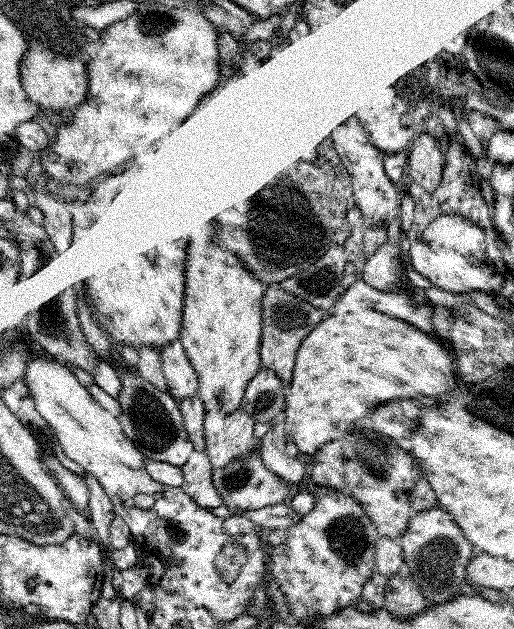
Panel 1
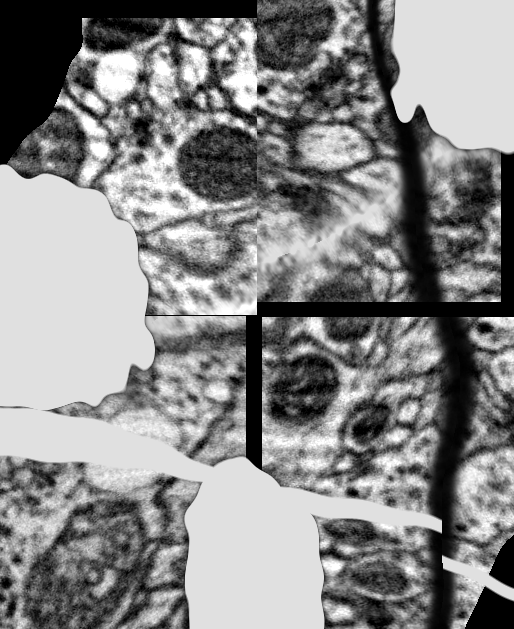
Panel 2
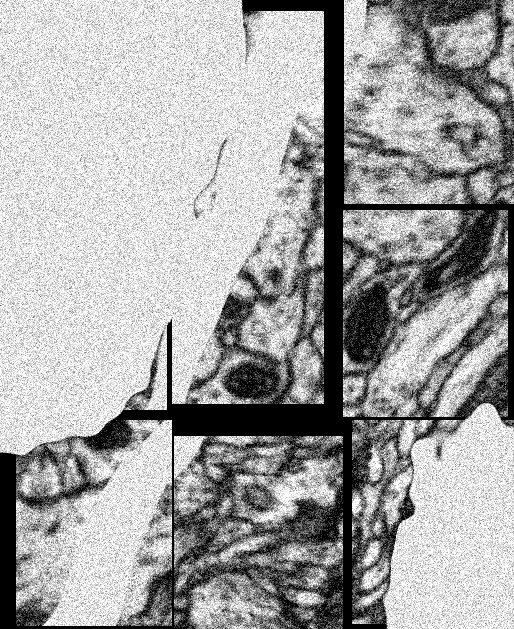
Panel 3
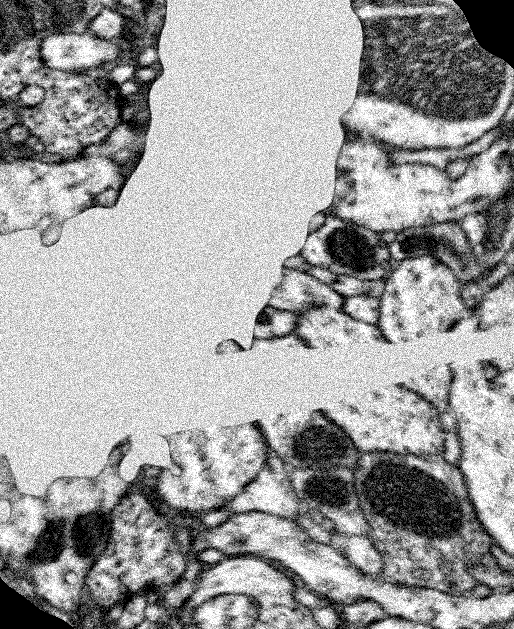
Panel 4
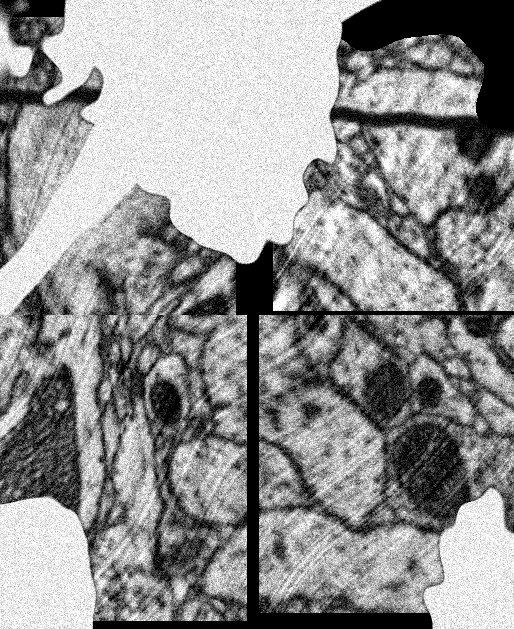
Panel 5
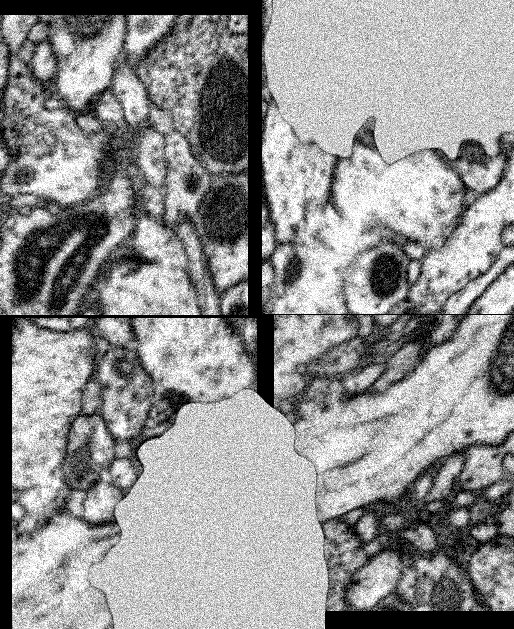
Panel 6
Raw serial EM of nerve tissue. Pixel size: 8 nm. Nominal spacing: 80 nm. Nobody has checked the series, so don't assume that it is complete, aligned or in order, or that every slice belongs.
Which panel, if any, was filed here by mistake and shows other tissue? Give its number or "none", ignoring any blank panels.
2

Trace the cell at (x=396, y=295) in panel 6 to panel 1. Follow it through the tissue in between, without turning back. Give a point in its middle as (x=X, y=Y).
(x=151, y=423)

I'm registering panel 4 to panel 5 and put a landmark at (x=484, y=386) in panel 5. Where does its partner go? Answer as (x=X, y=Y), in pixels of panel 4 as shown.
(x=333, y=549)

